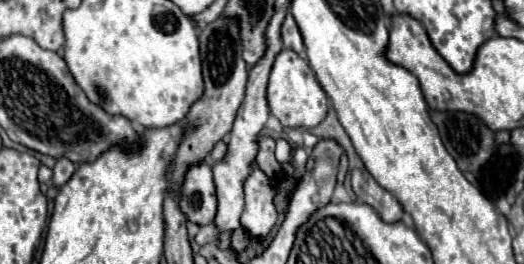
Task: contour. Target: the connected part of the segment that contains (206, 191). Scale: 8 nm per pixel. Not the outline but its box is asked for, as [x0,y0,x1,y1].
[181,162,217,226]

